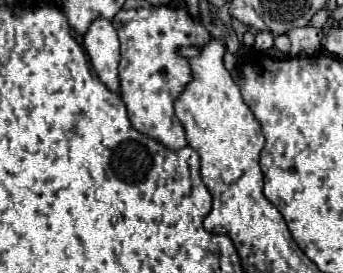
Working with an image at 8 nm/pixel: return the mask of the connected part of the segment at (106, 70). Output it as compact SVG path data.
M95 19L83 35L83 47L91 59L97 77L111 89L119 89L117 65L119 65L119 39L107 19Z

